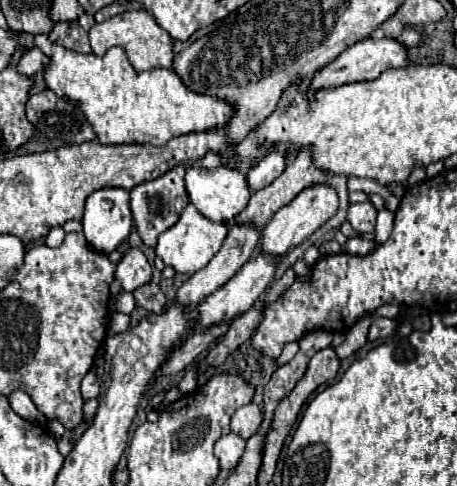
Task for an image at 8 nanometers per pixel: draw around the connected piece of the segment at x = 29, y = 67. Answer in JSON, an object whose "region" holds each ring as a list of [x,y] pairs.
{"region":[[[32,48],[32,50],[28,50],[28,52],[18,60],[16,70],[18,70],[20,74],[24,74],[24,76],[32,76],[32,74],[36,74],[36,72],[42,72],[44,66],[46,66],[46,62],[48,62],[48,58],[40,52],[40,48]]]}

